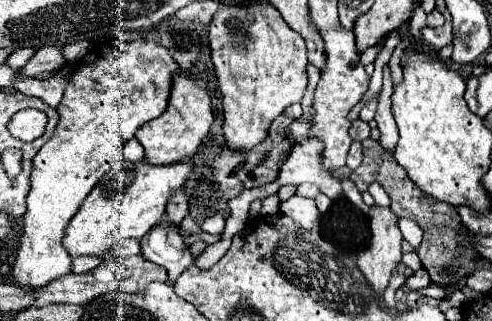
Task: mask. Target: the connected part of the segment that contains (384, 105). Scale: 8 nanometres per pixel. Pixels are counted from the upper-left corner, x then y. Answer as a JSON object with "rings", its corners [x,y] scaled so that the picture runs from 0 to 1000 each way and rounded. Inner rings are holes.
{"rings":[[[783,209],[783,221],[778,221],[778,290],[770,302],[762,377],[766,377],[766,396],[774,408],[770,445],[787,477],[799,477],[799,464],[807,452],[807,396],[803,396],[803,377],[795,358],[795,283],[799,283],[799,252],[795,252],[795,234]]]}

